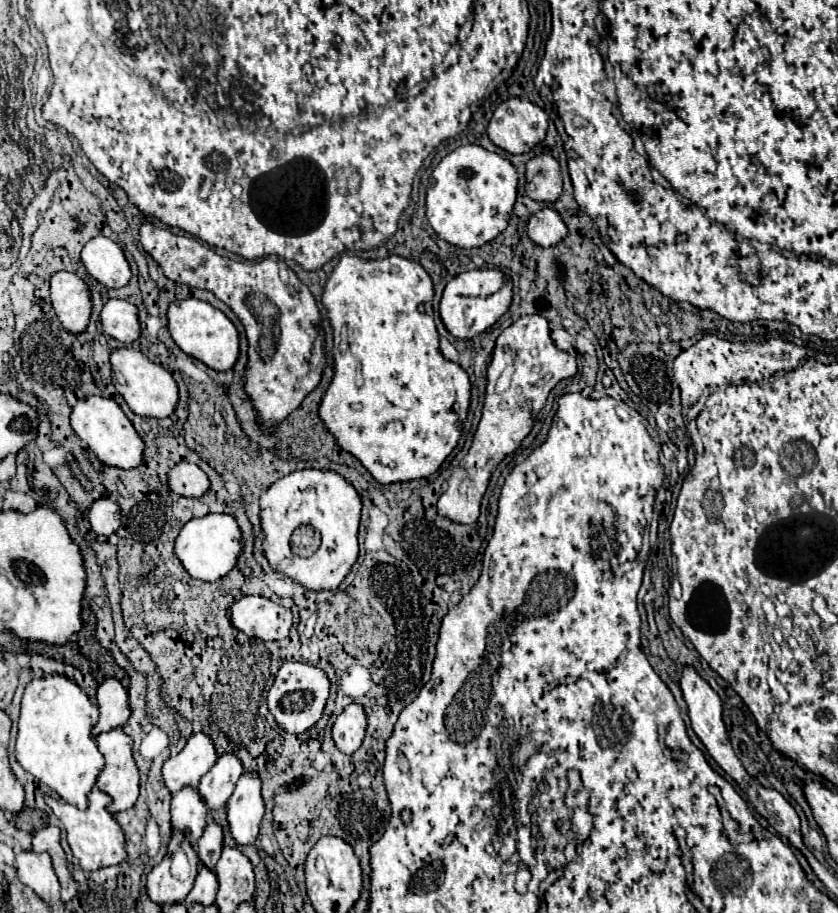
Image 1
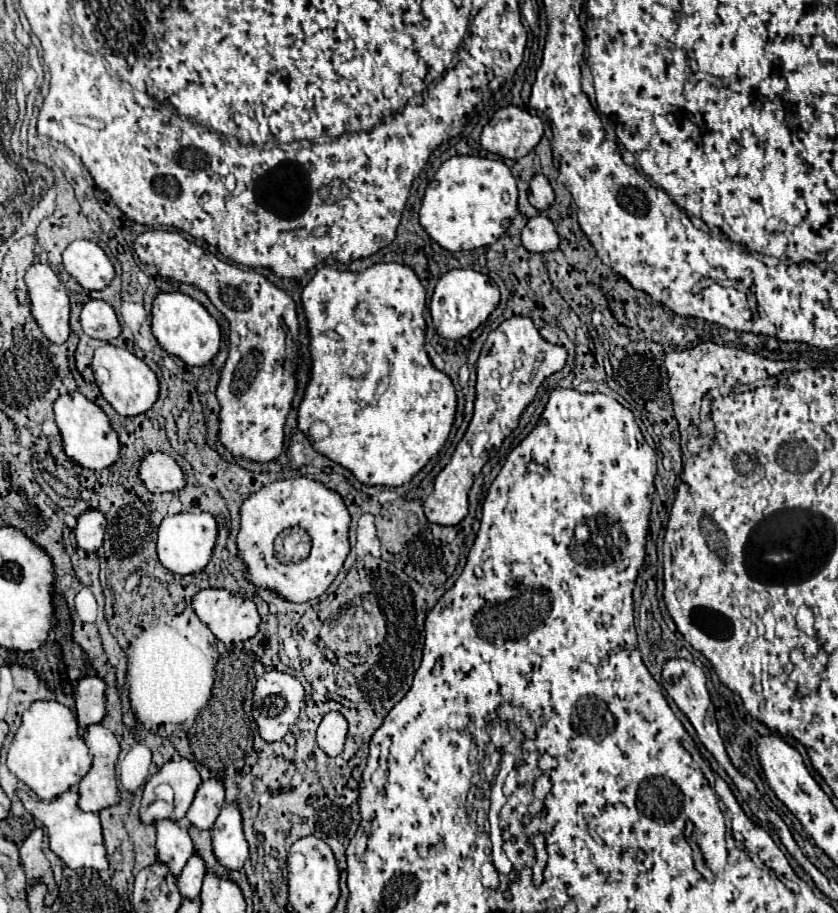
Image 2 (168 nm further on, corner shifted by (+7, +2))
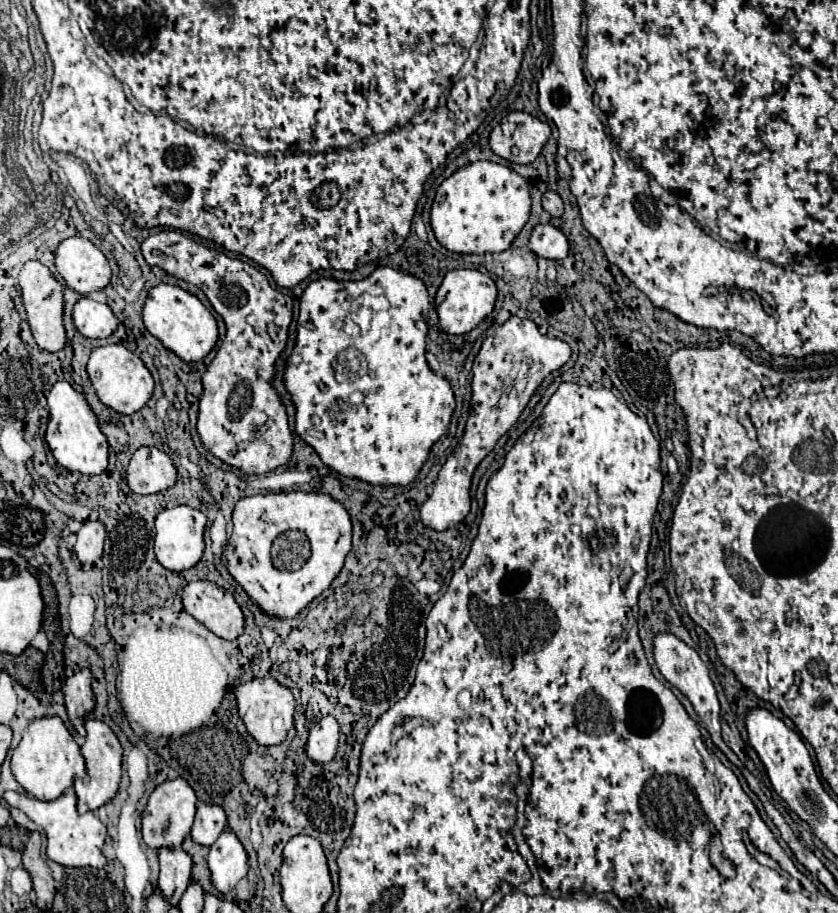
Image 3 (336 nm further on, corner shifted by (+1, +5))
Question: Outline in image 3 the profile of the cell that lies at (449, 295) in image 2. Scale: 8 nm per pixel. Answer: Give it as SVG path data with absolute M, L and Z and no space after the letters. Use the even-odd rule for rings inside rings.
M467 268L451 270L445 274L443 284L439 286L437 296L435 296L439 326L447 334L467 334L493 312L495 298L497 298L497 288L489 276L481 274L479 270L467 270Z

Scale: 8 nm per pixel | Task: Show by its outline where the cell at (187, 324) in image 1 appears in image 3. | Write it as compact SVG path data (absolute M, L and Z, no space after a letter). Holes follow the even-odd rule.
M157 284L149 290L149 296L143 304L143 324L151 336L161 340L161 344L183 362L203 360L213 350L219 336L217 322L213 314L201 304L201 300L171 284Z

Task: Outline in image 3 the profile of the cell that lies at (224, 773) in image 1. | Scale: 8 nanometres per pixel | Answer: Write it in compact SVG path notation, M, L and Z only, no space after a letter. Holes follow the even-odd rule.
M197 804L197 814L195 814L195 824L191 830L193 842L201 846L213 846L215 840L221 836L225 830L227 818L221 806L209 806L209 804Z

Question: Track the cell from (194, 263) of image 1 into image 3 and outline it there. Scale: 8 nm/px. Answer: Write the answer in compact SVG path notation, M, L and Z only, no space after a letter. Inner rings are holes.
M161 230L149 236L141 244L141 252L147 264L199 286L227 326L221 348L201 376L203 394L199 398L197 434L203 438L203 448L245 474L265 474L287 464L293 452L293 436L285 406L273 390L271 378L273 364L287 344L293 300L271 288L265 274L255 266L215 252L175 230ZM271 326L277 328L277 338L271 338Z

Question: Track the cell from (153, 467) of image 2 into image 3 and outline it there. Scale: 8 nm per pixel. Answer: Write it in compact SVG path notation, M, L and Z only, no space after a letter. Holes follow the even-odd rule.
M139 448L127 466L127 484L135 494L157 494L173 486L177 470L157 448Z

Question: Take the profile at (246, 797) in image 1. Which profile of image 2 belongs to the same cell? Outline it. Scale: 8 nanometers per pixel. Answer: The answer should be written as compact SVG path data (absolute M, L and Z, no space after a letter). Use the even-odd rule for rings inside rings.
M237 801L225 803L213 825L213 851L229 871L241 869L249 857L249 845L243 835L243 815Z

